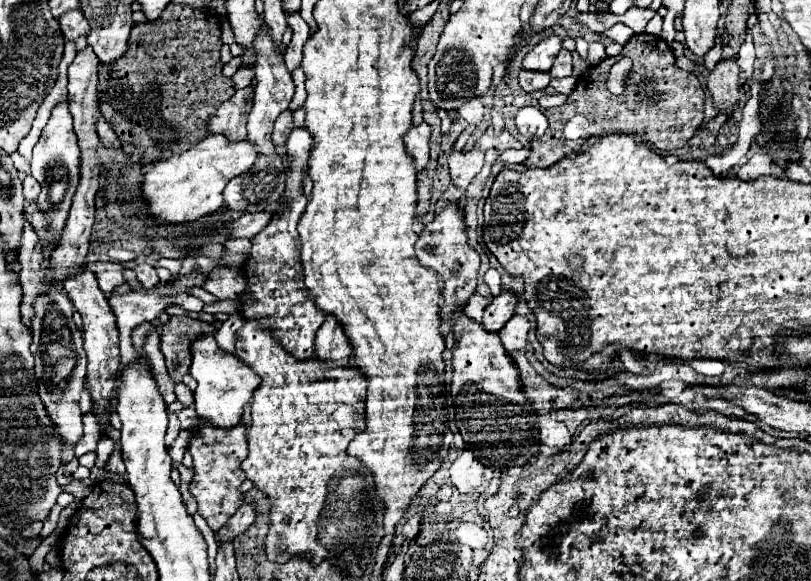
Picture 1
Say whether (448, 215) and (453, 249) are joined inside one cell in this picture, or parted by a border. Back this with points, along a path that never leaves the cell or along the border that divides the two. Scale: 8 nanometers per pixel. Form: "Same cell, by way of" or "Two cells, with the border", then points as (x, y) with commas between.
Same cell, by way of (449, 249)

